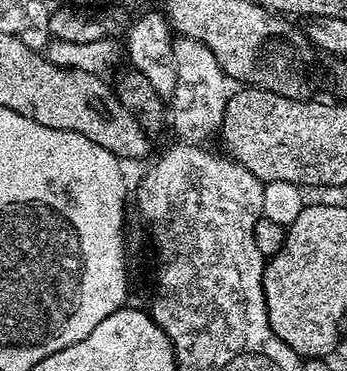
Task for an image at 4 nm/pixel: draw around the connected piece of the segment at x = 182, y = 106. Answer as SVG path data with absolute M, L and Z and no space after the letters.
M179 35L174 41L174 57L176 90L172 97L172 128L182 136L210 136L213 132L215 135L222 127L226 103L236 90L236 81L216 62L216 54L204 42Z

